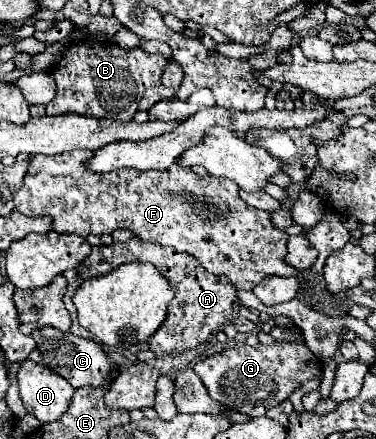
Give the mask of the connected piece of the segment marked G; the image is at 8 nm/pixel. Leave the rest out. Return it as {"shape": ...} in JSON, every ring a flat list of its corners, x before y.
{"shape":[[279,340,273,346,259,344,257,348,241,344,193,364,193,370,203,380,213,400,251,418,265,416,271,406,287,400,303,382,321,376,321,364,317,356,307,348,303,340]]}

